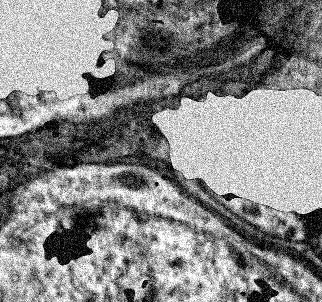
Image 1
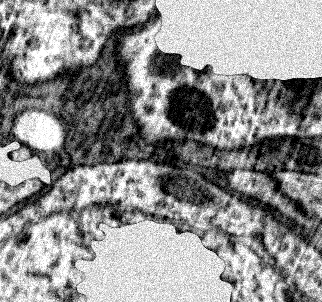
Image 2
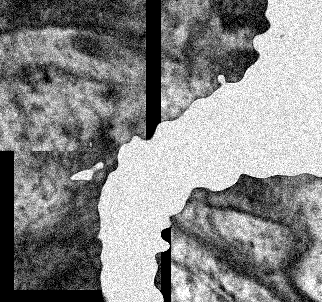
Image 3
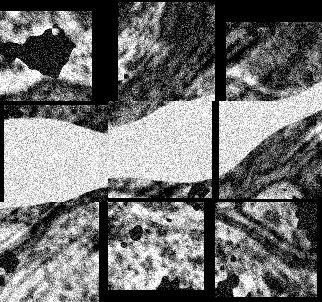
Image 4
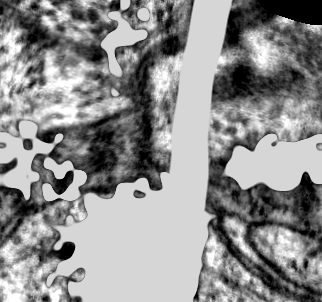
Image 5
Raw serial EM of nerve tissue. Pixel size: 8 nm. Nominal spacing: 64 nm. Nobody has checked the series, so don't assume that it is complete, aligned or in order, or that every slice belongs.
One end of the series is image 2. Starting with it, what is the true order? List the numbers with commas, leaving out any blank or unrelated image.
2, 3, 5, 4, 1

